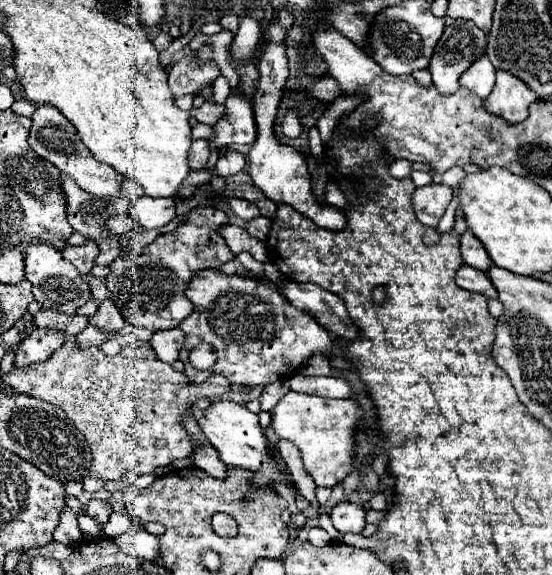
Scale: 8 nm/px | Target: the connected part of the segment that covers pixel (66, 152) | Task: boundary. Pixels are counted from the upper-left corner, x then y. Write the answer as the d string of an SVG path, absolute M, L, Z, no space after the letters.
M40 105L34 111L32 121L34 123L32 123L32 129L28 135L28 143L34 149L34 153L38 153L42 159L56 165L62 173L70 175L84 191L88 191L96 197L120 197L122 183L124 183L122 175L94 159L94 155L88 151L88 147L78 137L74 125L70 125L70 121L66 121L66 117L62 117L62 113L58 113L58 109L54 109L52 105Z

